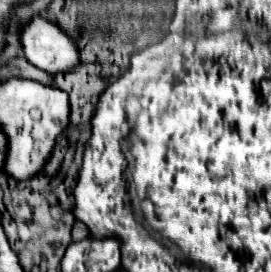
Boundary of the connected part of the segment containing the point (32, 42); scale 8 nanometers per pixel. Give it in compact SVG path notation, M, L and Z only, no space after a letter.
M34 16L22 32L22 46L28 62L58 74L72 70L80 64L80 48L54 20Z

